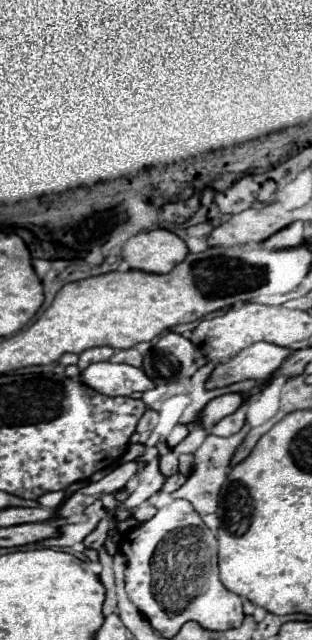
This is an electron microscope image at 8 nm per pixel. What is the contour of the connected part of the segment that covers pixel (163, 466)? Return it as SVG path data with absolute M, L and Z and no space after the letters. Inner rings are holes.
M166 451L160 455L160 471L164 473L164 477L172 477L178 473L178 453L174 451Z

